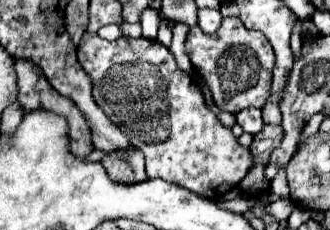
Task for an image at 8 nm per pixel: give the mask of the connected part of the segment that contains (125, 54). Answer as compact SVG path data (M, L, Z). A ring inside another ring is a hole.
M86 32L78 46L78 62L92 78L92 96L96 104L128 136L128 140L144 152L148 178L162 178L172 184L182 184L182 188L190 188L190 192L198 192L198 196L220 200L228 190L236 188L254 166L256 158L250 148L240 146L232 130L222 126L216 114L208 110L198 86L176 66L172 52L158 40L120 36L118 40L108 42L98 34Z

